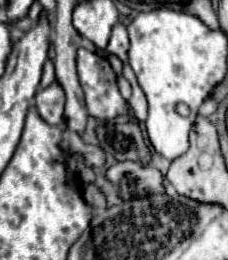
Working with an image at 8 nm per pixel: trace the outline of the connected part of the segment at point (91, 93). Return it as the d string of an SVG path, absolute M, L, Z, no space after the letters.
M79 49L77 55L79 83L85 93L87 113L99 121L115 119L119 115L131 115L129 103L121 97L117 77L109 61L87 49Z

